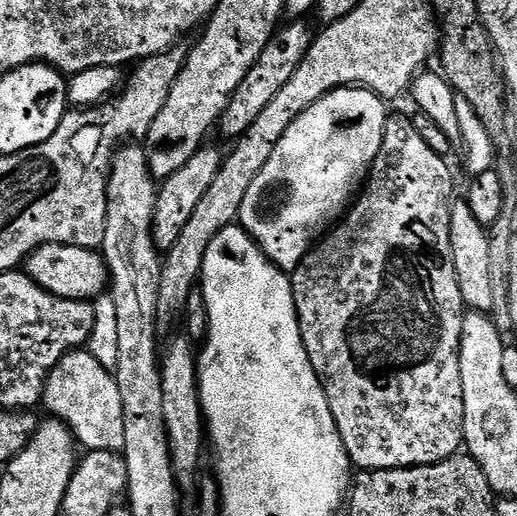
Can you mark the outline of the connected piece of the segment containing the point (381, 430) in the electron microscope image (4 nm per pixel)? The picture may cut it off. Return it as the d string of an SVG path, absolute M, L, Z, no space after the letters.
M389 116L382 135L381 150L378 151L377 157L372 162L366 184L363 186L358 200L343 214L339 224L325 233L312 246L312 250L304 256L302 263L290 273L302 343L306 347L310 363L322 383L324 394L330 403L330 415L334 415L334 423L338 427L338 435L346 447L348 458L360 471L405 469L415 465L438 463L442 459L461 452L464 445L460 340L462 339L462 323L466 306L462 299L462 291L458 287L458 275L454 275L454 259L450 255L450 211L454 194L452 194L452 169L448 164L449 162L445 158L430 151L426 139L422 139L422 135L418 135L418 127L411 116Z

